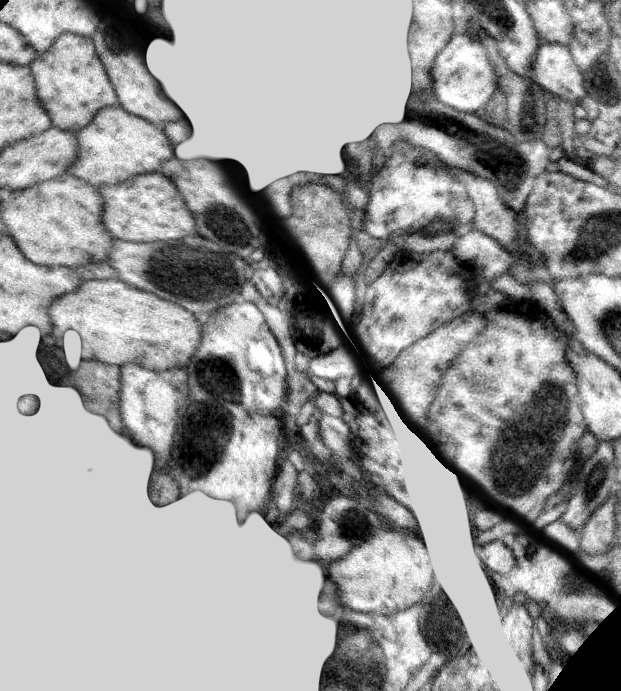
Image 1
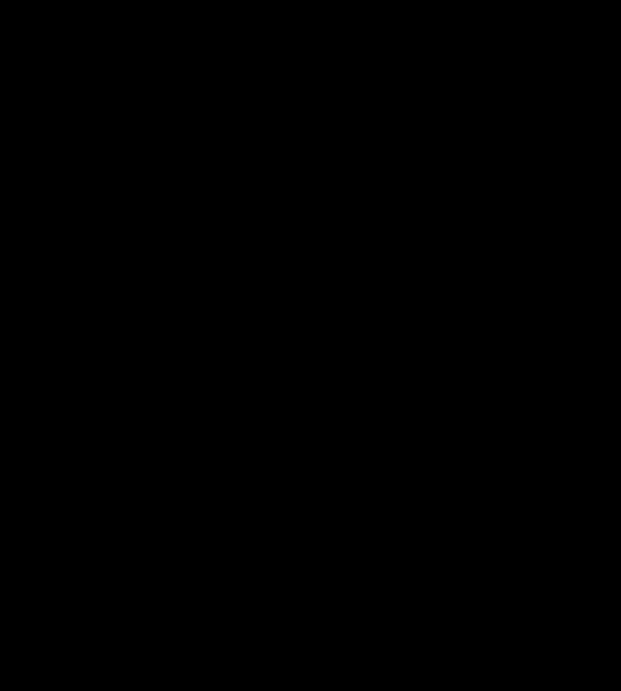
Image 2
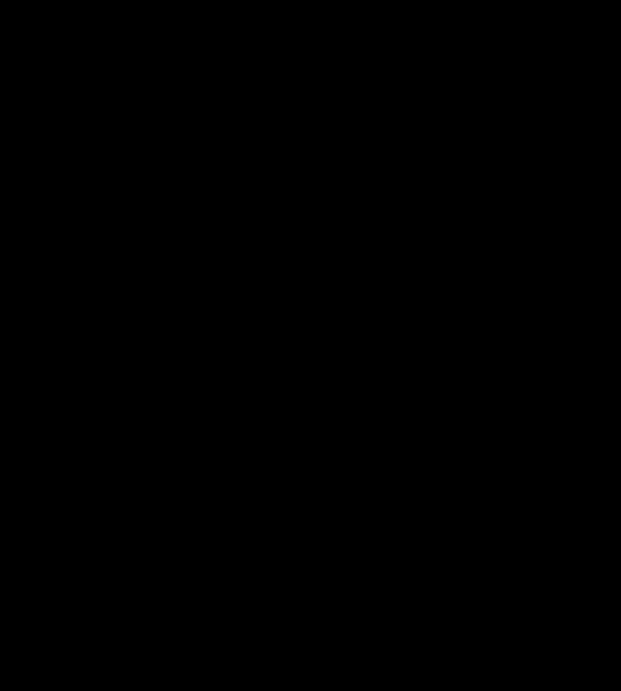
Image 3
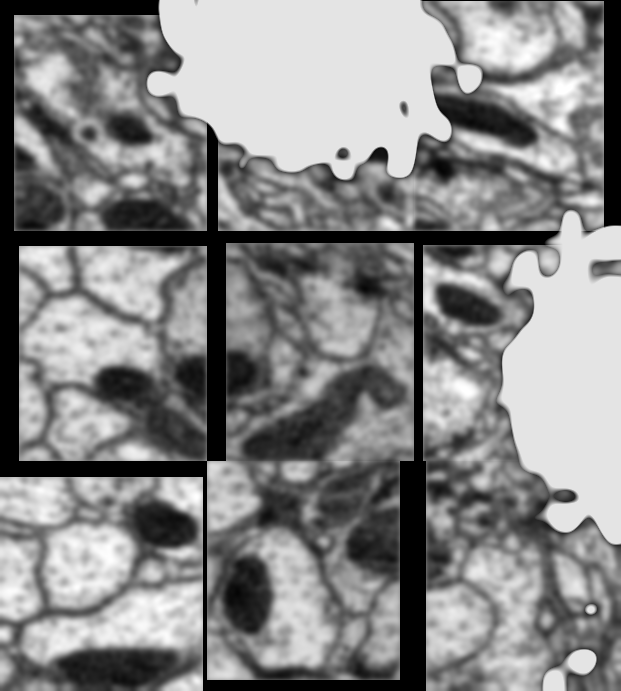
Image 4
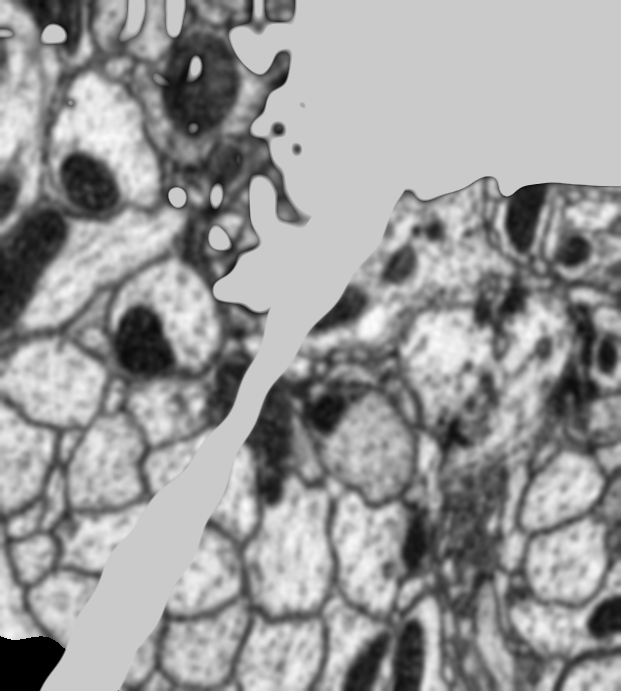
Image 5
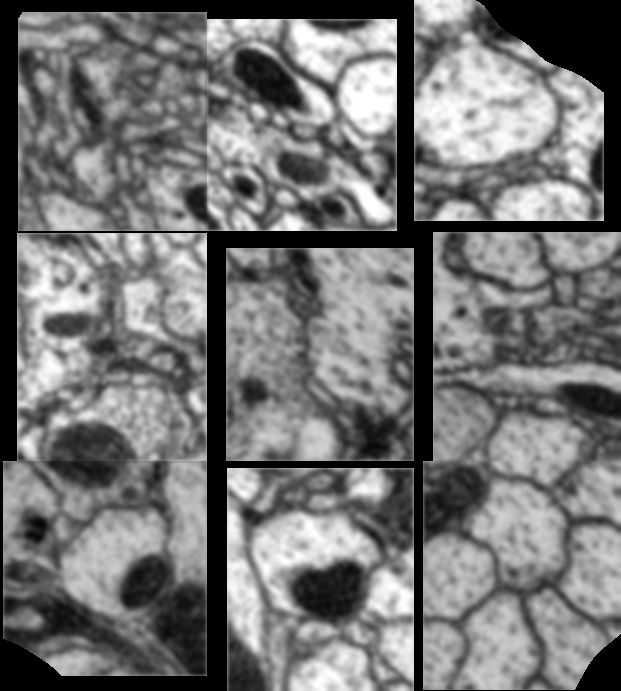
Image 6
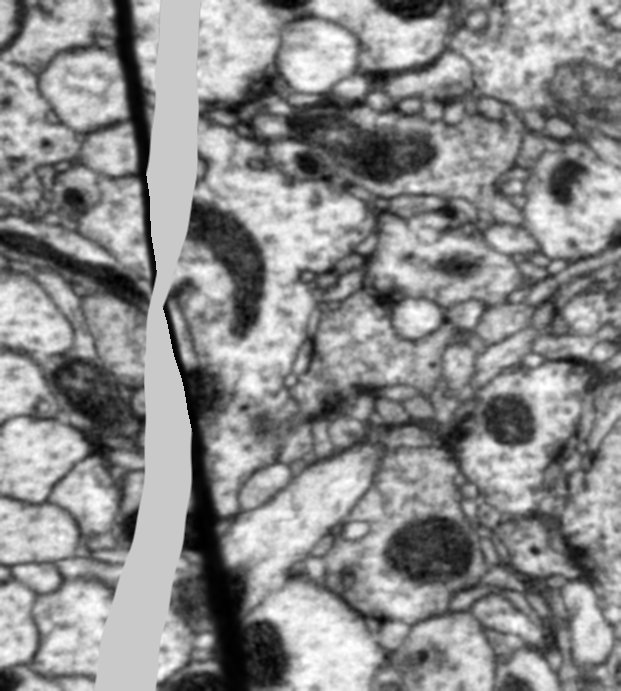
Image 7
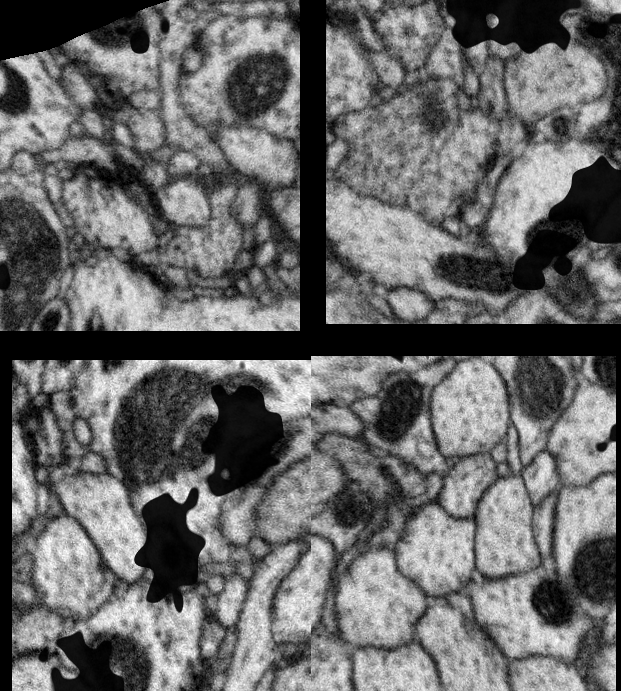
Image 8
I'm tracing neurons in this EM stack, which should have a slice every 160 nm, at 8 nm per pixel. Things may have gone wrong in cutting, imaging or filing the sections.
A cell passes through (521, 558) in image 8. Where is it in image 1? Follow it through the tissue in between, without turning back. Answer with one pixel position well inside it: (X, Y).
(53, 217)

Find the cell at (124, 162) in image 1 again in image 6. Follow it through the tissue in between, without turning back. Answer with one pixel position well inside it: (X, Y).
(501, 658)

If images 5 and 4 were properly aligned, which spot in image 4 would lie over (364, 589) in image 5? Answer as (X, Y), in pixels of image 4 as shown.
(77, 259)

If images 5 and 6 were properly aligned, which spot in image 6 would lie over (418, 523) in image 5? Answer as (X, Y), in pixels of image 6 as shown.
(509, 381)

